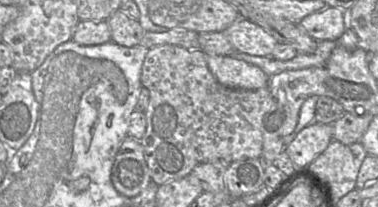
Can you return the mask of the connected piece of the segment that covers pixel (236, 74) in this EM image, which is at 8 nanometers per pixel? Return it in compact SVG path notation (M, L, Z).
M207 55L207 65L214 78L228 88L256 90L269 83L270 76L258 66L231 56Z

